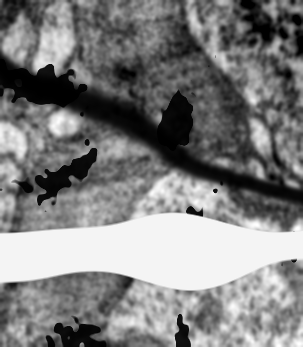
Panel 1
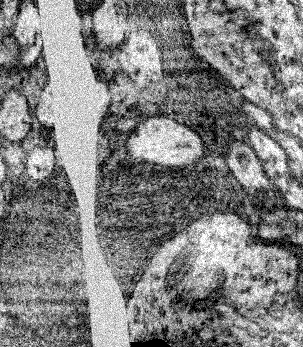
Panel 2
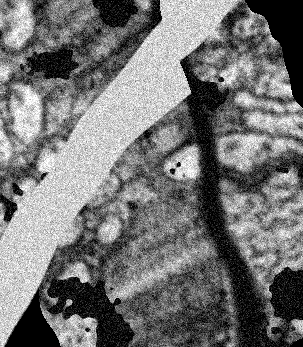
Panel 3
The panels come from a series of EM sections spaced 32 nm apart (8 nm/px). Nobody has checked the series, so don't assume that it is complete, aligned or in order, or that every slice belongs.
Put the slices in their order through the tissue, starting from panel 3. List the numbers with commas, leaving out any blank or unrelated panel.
3, 1, 2

